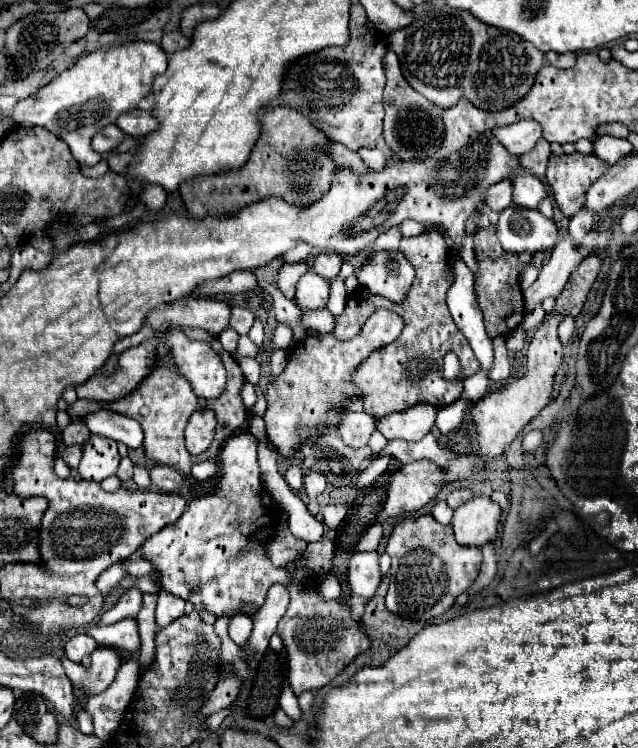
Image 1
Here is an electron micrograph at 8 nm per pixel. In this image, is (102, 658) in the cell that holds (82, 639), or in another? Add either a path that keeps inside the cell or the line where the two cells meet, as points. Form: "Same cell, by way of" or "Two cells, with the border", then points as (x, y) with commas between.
Two cells, with the border (91, 655), (99, 647)

